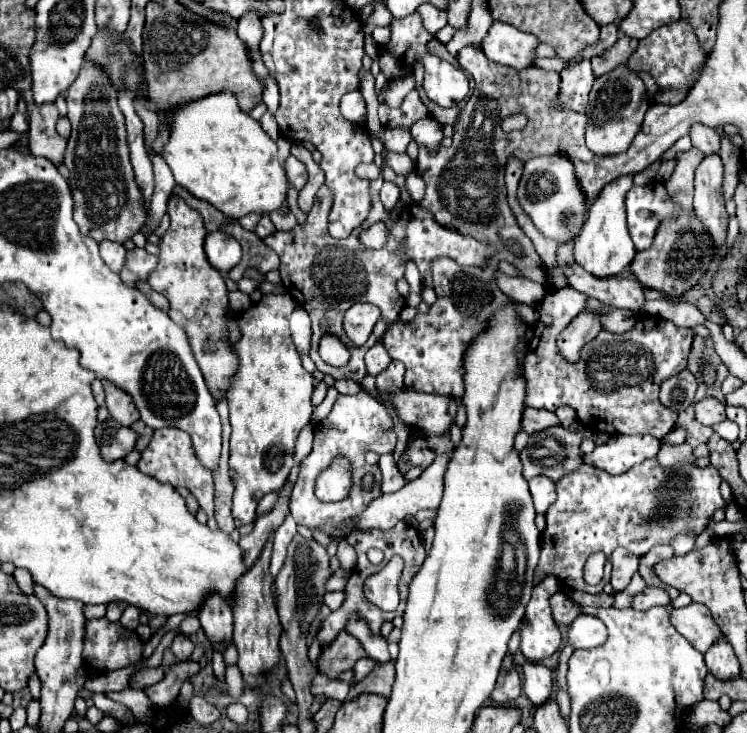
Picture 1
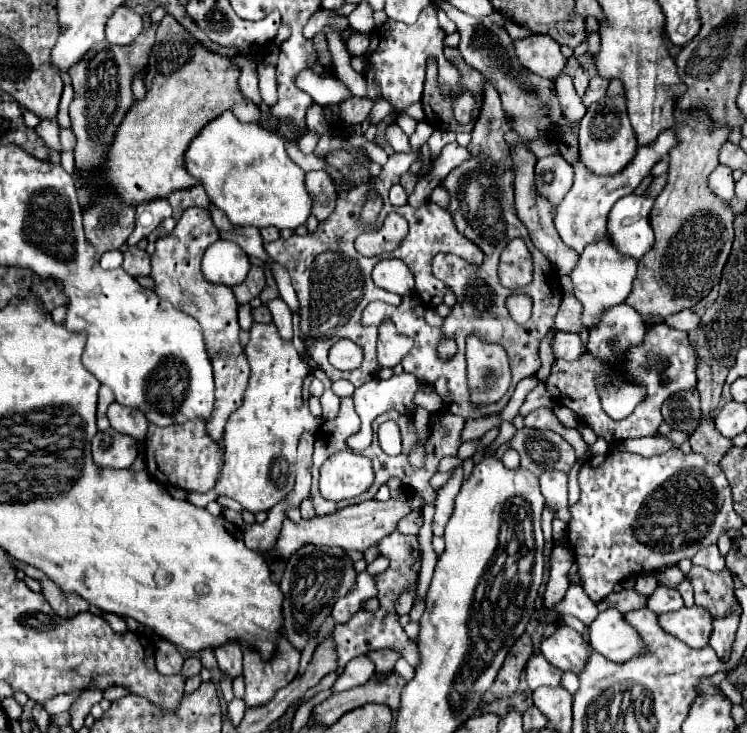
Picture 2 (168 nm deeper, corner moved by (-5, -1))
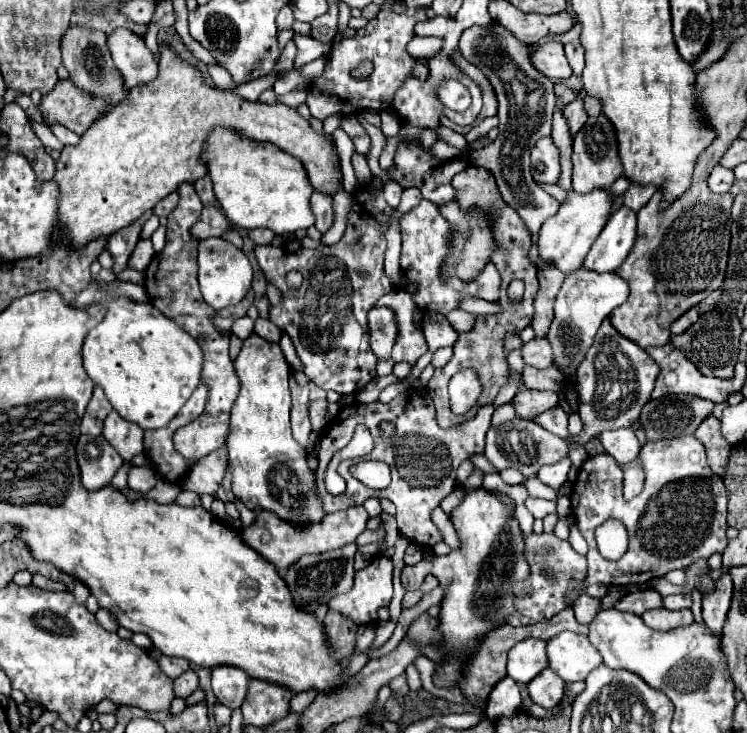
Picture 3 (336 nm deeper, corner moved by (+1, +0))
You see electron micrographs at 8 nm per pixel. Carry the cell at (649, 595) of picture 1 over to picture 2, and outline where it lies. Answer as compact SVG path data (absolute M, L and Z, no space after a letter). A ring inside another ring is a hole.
M659 586L659 588L649 596L647 608L653 610L655 614L673 612L673 610L683 608L683 598L681 598L681 594L679 594L677 590L667 588L667 586Z

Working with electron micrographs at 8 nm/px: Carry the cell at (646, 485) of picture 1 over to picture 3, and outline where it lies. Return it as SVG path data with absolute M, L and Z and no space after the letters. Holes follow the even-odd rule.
M683 435L677 439L663 439L657 443L645 443L639 459L643 461L643 471L645 471L645 487L643 491L631 499L629 503L623 501L621 497L621 485L623 485L623 469L621 465L609 455L609 453L599 453L593 457L587 457L587 461L581 465L585 469L579 471L577 481L573 483L571 491L571 511L575 517L575 523L581 531L581 535L589 543L589 553L587 553L587 585L599 583L599 585L635 585L643 581L651 581L653 577L663 577L667 571L673 569L683 569L689 563L705 557L709 559L713 553L723 553L727 545L727 493L723 481L711 473L707 459L705 459L705 447L699 443L693 435ZM617 519L621 521L627 531L629 531L629 549L619 561L609 561L599 555L597 545L595 545L595 529L609 521Z

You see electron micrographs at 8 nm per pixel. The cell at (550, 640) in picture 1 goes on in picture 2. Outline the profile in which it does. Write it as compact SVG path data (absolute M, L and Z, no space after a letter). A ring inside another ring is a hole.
M559 626L549 638L543 638L539 650L555 668L575 674L583 672L589 656L593 654L591 644L569 626Z

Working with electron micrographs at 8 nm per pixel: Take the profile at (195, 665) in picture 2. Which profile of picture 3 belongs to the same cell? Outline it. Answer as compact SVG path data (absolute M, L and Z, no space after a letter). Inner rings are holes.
M189 669L183 675L179 675L179 679L173 681L173 687L175 687L175 695L177 697L189 697L189 693L193 693L197 685L199 685L197 683L197 673L193 669Z

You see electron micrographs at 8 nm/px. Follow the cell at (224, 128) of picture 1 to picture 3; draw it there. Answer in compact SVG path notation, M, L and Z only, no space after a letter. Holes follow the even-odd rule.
M215 127L205 141L201 159L213 181L215 197L233 225L243 229L267 227L281 235L307 229L315 223L309 209L313 187L307 171L299 159L283 153L273 143L251 141L233 129Z

